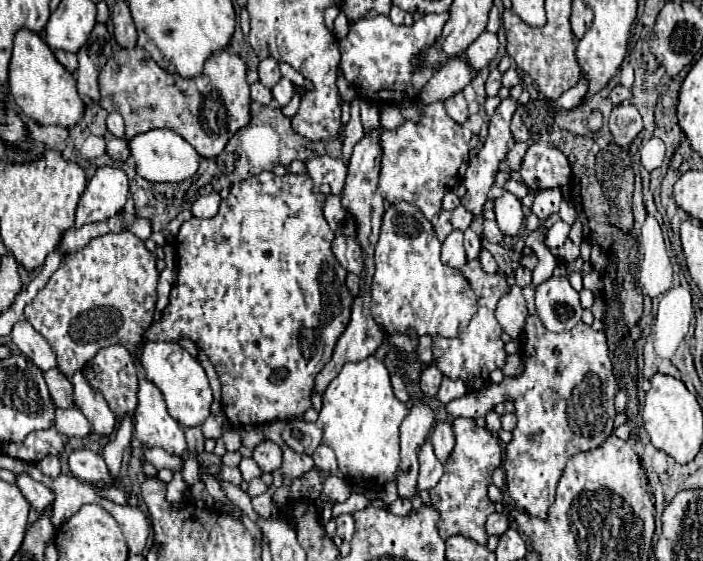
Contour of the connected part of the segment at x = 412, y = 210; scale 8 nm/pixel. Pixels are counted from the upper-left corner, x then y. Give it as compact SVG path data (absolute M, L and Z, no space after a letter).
M389 204L383 214L379 242L375 246L375 274L371 282L371 314L375 322L389 334L405 332L405 336L457 336L469 320L473 320L473 312L477 312L477 298L469 288L469 282L457 268L445 266L441 262L441 242L435 236L433 224L425 220L423 212L415 204Z

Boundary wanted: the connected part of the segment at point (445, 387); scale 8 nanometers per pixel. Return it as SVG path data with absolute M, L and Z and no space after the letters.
M443 378L439 388L439 396L465 396L467 392L469 388L463 380L451 380L451 378Z

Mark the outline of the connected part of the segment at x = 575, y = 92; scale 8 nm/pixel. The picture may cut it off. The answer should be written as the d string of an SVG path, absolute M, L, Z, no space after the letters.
M583 76L583 78L579 80L579 84L577 84L577 86L573 86L571 90L567 90L567 92L563 92L563 94L559 96L557 106L565 108L565 110L577 108L577 106L581 104L581 100L583 100L585 92L587 92L587 86L589 86L589 80L585 80L585 76Z

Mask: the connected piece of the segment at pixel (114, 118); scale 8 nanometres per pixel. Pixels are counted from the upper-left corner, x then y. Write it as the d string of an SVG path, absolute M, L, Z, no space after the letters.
M111 112L107 116L107 128L113 136L119 136L119 138L123 136L123 118L121 118L119 112Z

